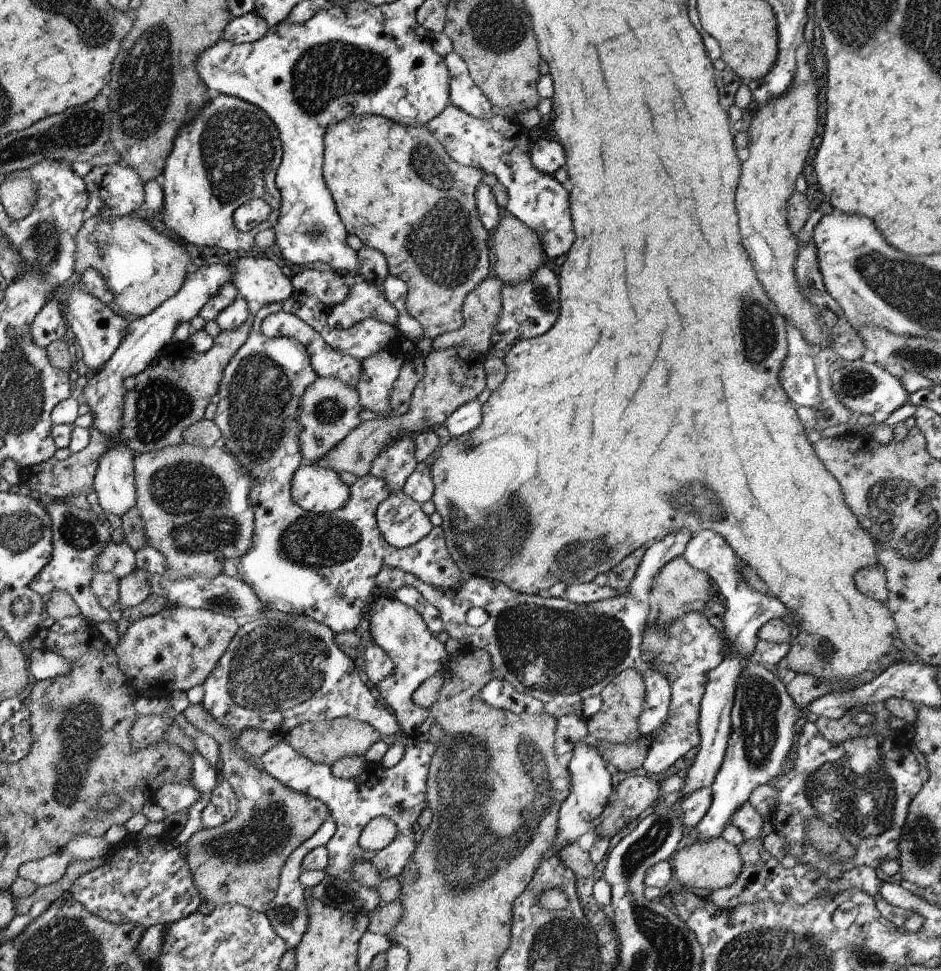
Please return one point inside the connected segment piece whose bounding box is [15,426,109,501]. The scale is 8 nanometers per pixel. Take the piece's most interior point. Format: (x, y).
(75, 475)

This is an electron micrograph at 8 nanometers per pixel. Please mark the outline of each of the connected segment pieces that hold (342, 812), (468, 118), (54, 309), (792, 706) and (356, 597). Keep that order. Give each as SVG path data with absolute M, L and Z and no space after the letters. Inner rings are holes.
M432 725L427 741L417 740L415 736L406 739L406 750L402 760L392 768L386 768L381 762L366 762L366 767L356 778L343 779L333 774L333 768L326 763L315 763L287 743L286 740L273 746L258 760L261 768L276 777L282 784L308 797L320 799L330 809L330 818L335 822L336 830L325 844L329 850L327 874L345 880L357 894L361 902L361 912L372 912L378 905L379 892L375 888L361 885L351 874L351 866L357 861L365 861L376 867L383 879L391 879L406 870L407 864L415 854L414 833L418 817L429 806L428 780L431 760L441 744L445 732L438 725ZM376 817L391 818L397 826L396 838L379 851L365 851L360 848L362 829Z
M449 104L427 125L454 160L467 167L480 168L484 174L496 176L498 183L506 188L506 210L537 232L548 258L562 256L570 250L574 242L574 228L568 192L556 178L552 178L552 174L535 167L531 160L534 148L532 136L519 121L505 117L499 111L487 119L473 117L456 105Z
M52 297L51 302L46 302L43 310L35 316L31 324L31 335L40 348L46 349L60 341L66 332L66 320L59 309L59 303Z
M751 654L749 661L741 670L739 683L735 690L735 704L731 711L731 738L723 764L717 778L712 783L712 803L703 820L692 831L698 841L709 841L720 837L732 815L746 803L751 792L760 785L776 778L782 772L782 764L794 746L794 724L800 716L800 708L786 687L770 670L760 666L759 654Z
M295 291L288 299L267 304L255 314L252 330L246 342L224 369L216 394L217 409L213 421L221 430L221 443L245 469L251 471L252 477L259 477L251 486L251 500L256 511L255 542L247 554L236 561L236 577L252 588L266 608L310 617L316 622L328 625L332 632L350 632L354 631L362 618L366 618L371 604L376 600L374 588L378 584L378 574L384 567L404 569L428 584L443 589L454 588L464 580L461 578L462 571L459 565L455 563L447 548L446 530L441 525L434 525L428 535L412 546L397 549L387 543L376 520L376 509L391 495L391 488L386 481L372 474L357 477L357 481L350 487L351 498L348 504L338 511L320 515L295 503L291 495L291 480L304 462L299 437L303 432L300 420L303 414L303 396L308 386L319 377L310 365L310 355L306 347L300 342L290 337L267 337L261 331L264 318L281 310L298 316L302 322L321 333L322 338L334 350L342 352L342 355L350 354L360 362L392 345L399 337L399 332L394 326L376 319L361 320L349 329L333 329L327 323L331 306L323 303L318 297Z

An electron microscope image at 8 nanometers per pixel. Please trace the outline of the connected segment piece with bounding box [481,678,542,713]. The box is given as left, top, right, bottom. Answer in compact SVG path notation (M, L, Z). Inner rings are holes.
M493 678L481 691L481 697L493 707L510 712L528 712L528 706L542 706L542 701L519 693L507 680Z

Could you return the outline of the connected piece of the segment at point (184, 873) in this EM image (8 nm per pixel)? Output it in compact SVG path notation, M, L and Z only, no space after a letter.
M162 833L158 836L151 836L148 838L134 837L131 839L129 834L126 834L117 843L111 844L112 848L108 849L106 854L106 862L100 865L96 869L81 875L75 882L68 888L68 892L71 894L71 898L74 901L78 901L83 904L94 916L99 917L103 921L108 921L112 924L121 925L122 923L133 922L136 923L140 929L148 930L150 927L156 925L169 925L170 923L176 923L187 916L194 915L198 911L198 906L202 903L202 896L200 895L199 889L197 888L195 881L193 880L192 868L189 867L189 862L186 858L186 854L183 848L176 846L174 839L167 833Z

